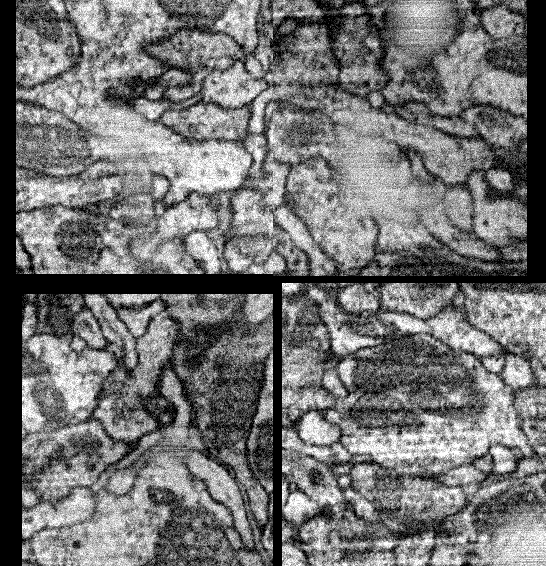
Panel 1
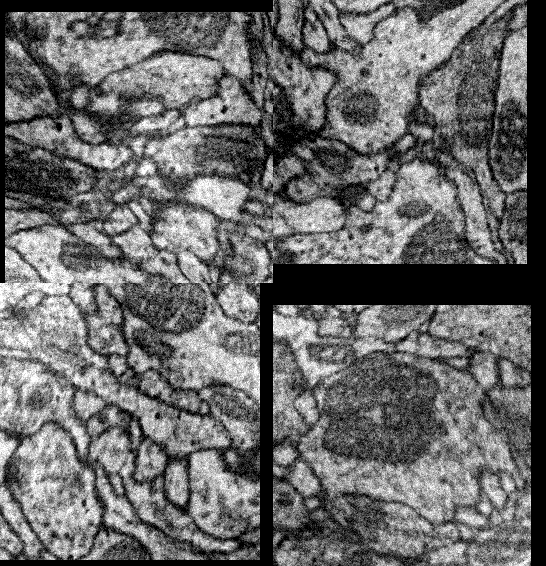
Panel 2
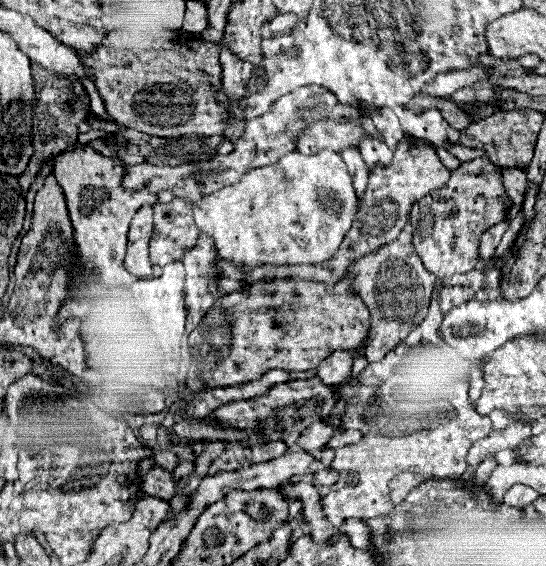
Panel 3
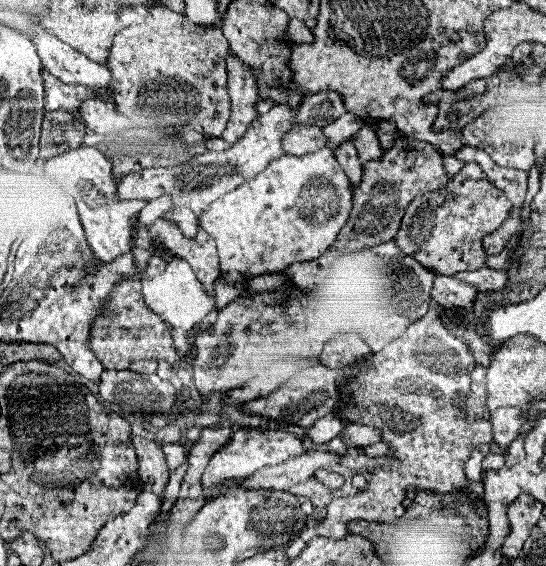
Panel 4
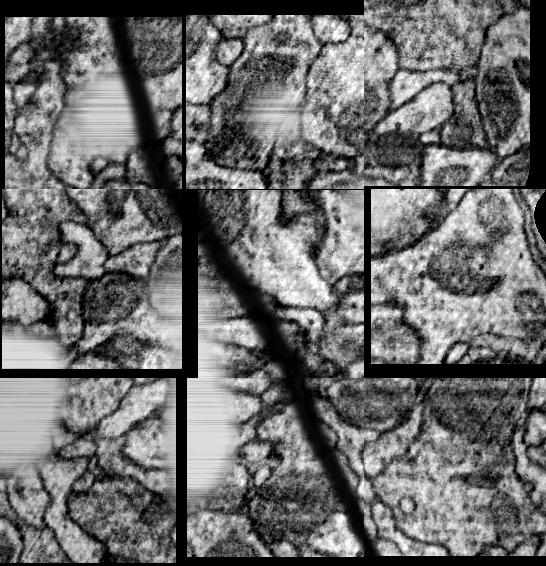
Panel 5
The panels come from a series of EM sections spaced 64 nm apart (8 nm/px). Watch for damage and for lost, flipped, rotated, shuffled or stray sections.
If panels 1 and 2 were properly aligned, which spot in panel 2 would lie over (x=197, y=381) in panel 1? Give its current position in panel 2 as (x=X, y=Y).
(x=434, y=78)

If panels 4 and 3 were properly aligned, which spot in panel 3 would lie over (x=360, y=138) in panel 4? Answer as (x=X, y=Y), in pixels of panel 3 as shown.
(x=360, y=127)

